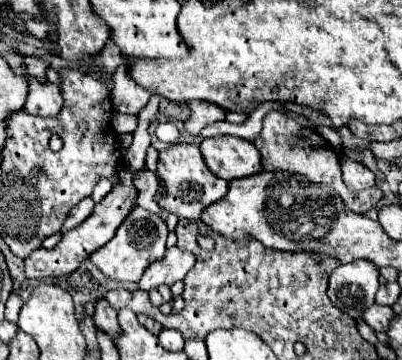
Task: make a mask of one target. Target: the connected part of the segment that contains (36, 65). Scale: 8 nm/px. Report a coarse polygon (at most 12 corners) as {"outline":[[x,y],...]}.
{"outline":[[27,58],[29,74],[45,80],[47,62]]}

